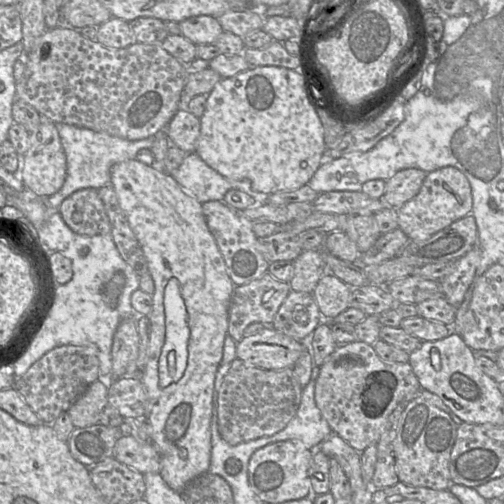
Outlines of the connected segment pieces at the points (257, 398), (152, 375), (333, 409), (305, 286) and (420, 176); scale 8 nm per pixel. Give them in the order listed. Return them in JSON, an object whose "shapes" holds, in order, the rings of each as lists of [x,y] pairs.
{"shapes":[[[[236,358],[218,394],[218,429],[230,445],[272,436],[286,427],[299,407],[303,387],[292,369],[267,370]]],[[[131,159],[113,166],[110,185],[143,249],[155,285],[153,306],[148,315],[148,360],[138,377],[148,397],[146,419],[150,426],[150,441],[160,453],[159,474],[172,490],[183,493],[186,485],[208,472],[210,466],[213,389],[225,339],[229,335],[229,305],[236,286],[208,228],[202,204],[188,195],[171,174]]],[[[353,342],[338,345],[319,367],[314,400],[333,434],[362,452],[376,445],[392,412],[401,403],[412,401],[420,392],[419,382],[408,362],[383,362],[371,345]]],[[[320,249],[303,251],[294,261],[294,275],[288,282],[291,291],[312,293],[325,275]]],[[[417,168],[400,170],[385,181],[380,199],[385,206],[398,209],[418,194],[425,177],[426,172]]]]}

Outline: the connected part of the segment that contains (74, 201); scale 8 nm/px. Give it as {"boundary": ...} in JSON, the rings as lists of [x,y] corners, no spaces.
{"boundary":[[[98,190],[75,191],[58,208],[65,223],[76,233],[86,236],[111,234],[111,223]]]}

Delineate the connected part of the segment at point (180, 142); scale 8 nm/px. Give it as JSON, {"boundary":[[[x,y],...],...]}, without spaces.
{"boundary":[[[178,110],[165,128],[165,132],[172,145],[186,153],[193,153],[200,135],[200,118],[187,110]]]}

